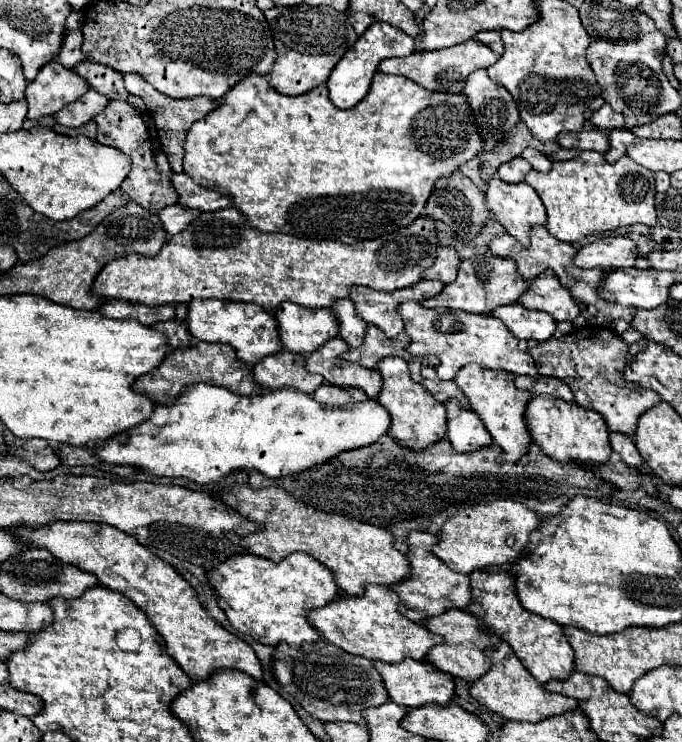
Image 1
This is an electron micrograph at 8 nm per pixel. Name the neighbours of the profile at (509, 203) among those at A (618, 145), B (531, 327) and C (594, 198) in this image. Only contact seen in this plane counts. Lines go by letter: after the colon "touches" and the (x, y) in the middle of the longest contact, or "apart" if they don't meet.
A: apart
B: apart
C: touches (540, 199)

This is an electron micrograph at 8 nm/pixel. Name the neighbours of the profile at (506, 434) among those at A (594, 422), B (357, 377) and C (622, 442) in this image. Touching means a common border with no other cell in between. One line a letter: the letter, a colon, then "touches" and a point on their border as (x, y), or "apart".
A: touches (524, 420)
B: apart
C: apart

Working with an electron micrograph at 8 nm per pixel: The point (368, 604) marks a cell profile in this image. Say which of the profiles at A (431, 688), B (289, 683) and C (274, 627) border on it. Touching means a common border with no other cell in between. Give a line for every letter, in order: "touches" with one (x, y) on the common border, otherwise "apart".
A: touches (399, 662)
B: touches (347, 651)
C: touches (315, 609)

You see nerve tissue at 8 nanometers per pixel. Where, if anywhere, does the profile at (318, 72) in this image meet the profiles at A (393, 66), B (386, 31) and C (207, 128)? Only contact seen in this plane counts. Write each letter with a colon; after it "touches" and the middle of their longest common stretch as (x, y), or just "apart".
A: apart
B: touches (340, 59)
C: touches (290, 95)

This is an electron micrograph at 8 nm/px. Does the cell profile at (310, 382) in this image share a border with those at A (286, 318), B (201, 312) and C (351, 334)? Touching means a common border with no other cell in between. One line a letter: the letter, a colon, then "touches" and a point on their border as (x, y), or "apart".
A: touches (293, 352)
B: touches (265, 357)
C: apart

